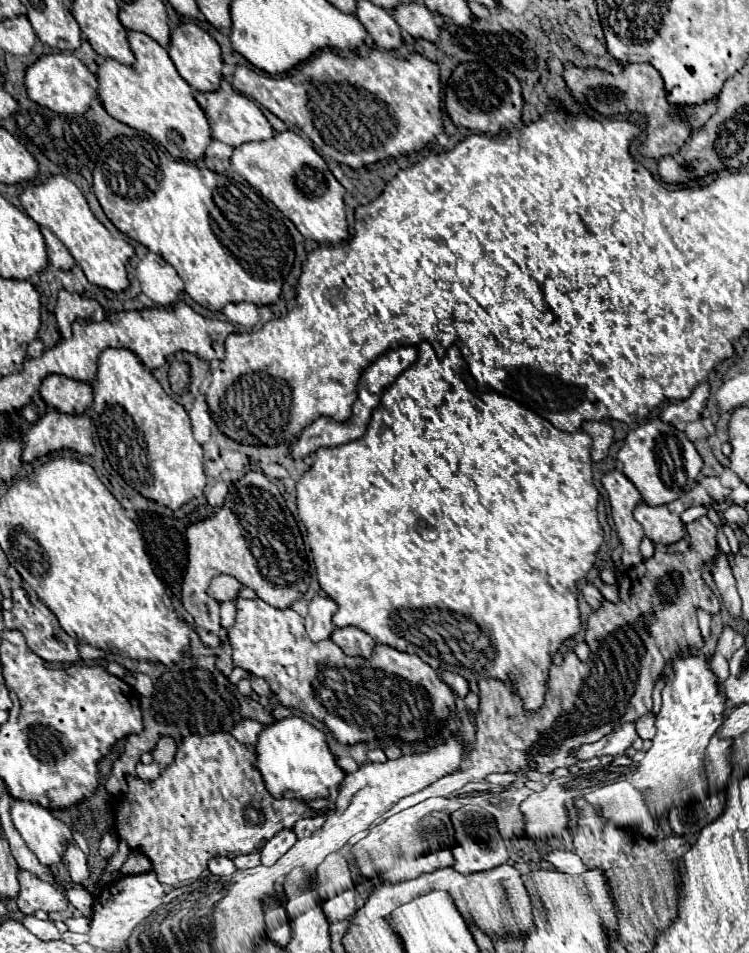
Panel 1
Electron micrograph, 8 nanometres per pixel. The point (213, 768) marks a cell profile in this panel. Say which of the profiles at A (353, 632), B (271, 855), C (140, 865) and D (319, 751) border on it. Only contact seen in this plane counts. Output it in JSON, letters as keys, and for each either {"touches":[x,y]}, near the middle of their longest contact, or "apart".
{"A":"apart","B":{"touches":[274,834]},"C":{"touches":[144,855]},"D":{"touches":[264,784]}}

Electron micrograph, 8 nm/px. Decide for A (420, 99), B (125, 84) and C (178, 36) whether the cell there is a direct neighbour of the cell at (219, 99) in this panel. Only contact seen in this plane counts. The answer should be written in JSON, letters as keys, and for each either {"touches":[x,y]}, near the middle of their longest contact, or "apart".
{"A":{"touches":[244,95]},"B":{"touches":[204,114]},"C":{"touches":[208,91]}}

